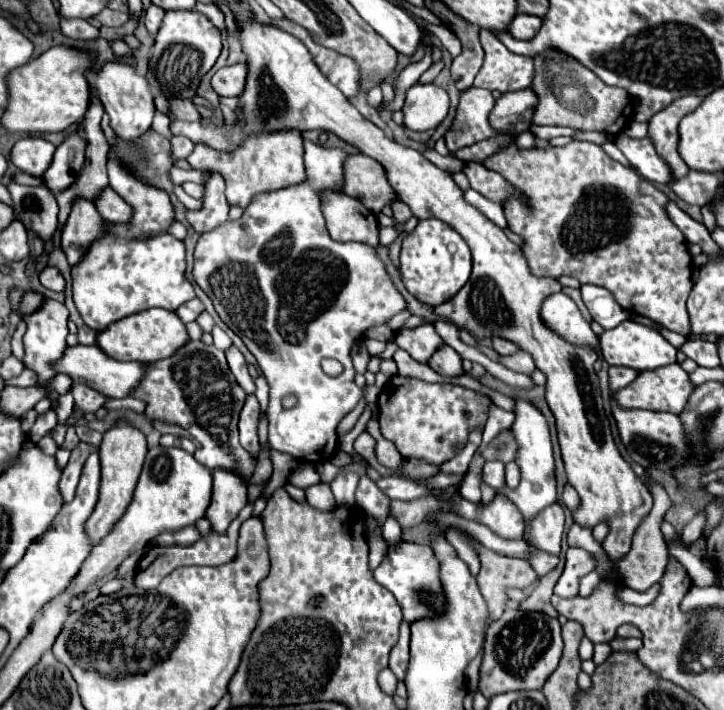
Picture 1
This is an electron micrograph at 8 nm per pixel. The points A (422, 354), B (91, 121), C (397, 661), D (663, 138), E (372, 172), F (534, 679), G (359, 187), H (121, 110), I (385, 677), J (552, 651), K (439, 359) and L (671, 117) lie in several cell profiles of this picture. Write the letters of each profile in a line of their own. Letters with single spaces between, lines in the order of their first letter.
A
B
C
D L
E G
F J
H
I
K

